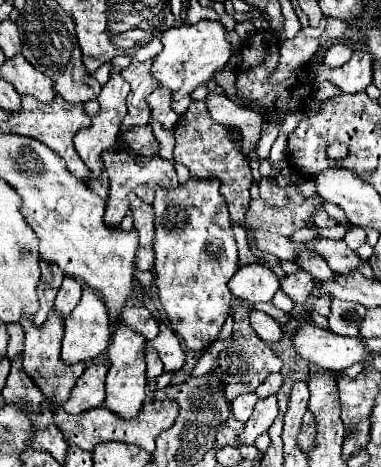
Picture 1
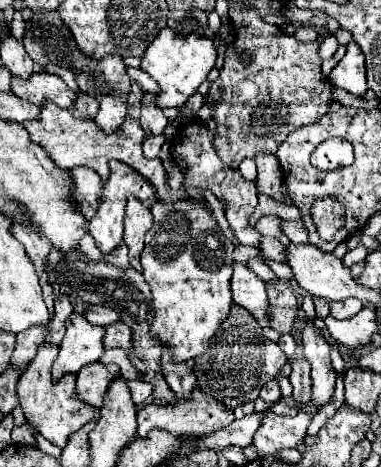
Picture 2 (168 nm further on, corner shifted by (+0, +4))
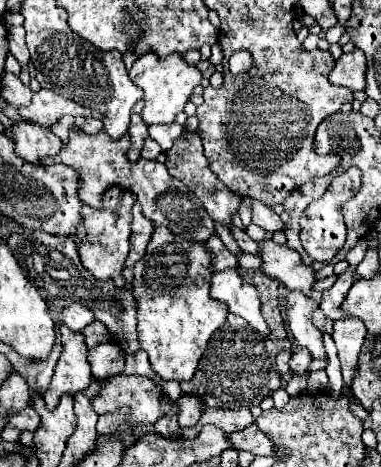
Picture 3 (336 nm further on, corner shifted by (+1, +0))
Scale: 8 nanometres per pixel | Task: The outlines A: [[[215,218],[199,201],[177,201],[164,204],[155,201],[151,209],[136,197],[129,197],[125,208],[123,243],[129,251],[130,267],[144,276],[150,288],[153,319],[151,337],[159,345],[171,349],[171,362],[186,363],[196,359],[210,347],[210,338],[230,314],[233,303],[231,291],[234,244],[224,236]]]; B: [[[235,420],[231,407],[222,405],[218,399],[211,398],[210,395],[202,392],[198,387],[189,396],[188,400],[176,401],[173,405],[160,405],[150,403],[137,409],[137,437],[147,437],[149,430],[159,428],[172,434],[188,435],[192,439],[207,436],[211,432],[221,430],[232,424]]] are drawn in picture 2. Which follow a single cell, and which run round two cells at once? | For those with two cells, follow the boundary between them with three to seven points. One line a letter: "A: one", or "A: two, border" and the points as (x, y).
A: two, border (151, 209), (152, 222), (144, 234), (144, 245), (140, 252), (141, 273)
B: one

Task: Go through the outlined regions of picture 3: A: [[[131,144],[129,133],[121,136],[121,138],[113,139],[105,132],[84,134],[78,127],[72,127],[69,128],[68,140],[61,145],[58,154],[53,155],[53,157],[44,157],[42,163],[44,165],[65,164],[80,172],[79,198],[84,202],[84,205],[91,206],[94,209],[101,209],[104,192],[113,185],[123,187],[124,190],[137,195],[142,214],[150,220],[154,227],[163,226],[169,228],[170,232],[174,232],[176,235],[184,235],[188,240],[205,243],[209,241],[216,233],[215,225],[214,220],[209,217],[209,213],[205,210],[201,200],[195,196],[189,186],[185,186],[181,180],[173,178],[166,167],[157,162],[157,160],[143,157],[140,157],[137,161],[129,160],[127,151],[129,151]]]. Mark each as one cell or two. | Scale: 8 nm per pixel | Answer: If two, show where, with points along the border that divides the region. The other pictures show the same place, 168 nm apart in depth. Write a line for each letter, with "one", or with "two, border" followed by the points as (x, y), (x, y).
A: one

